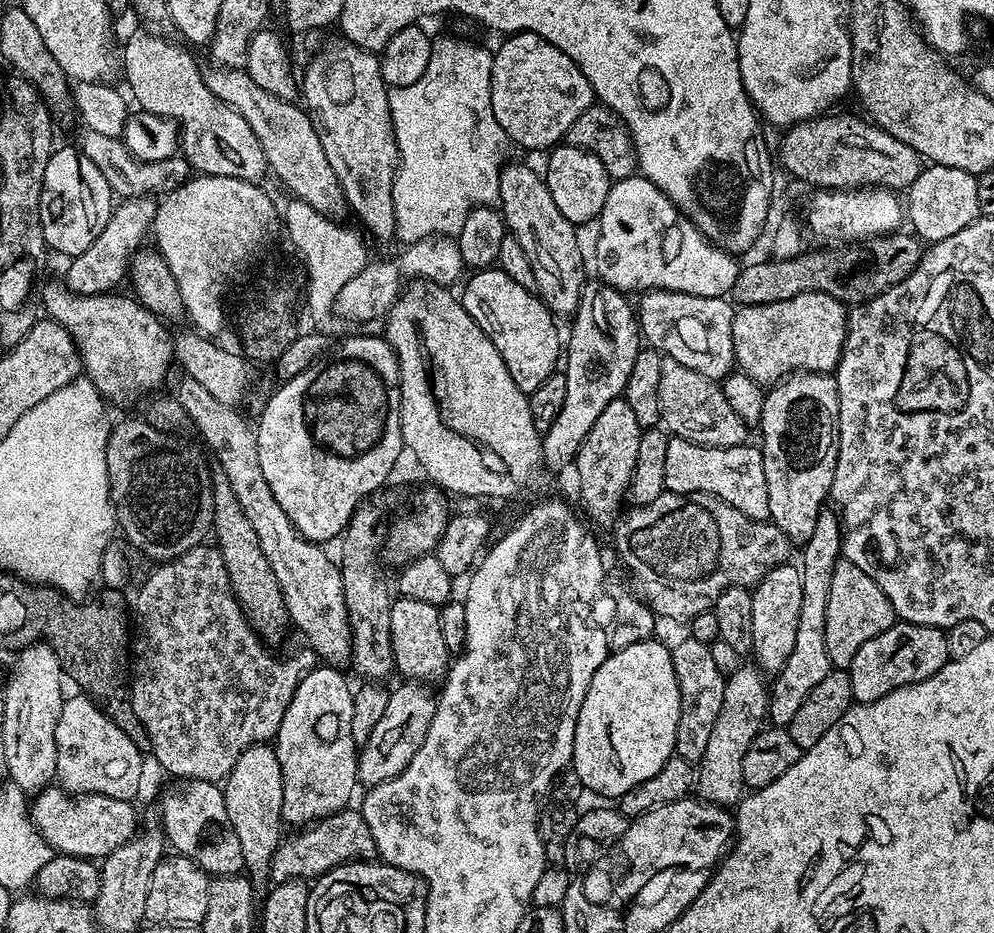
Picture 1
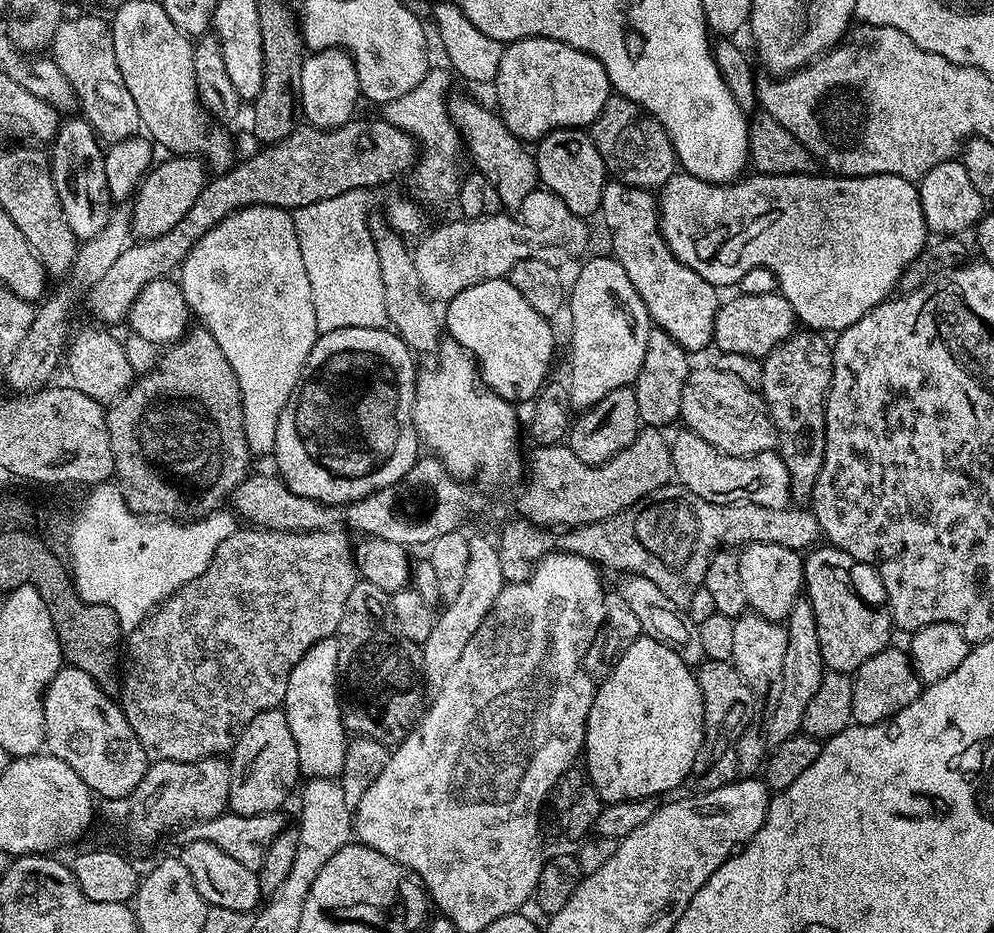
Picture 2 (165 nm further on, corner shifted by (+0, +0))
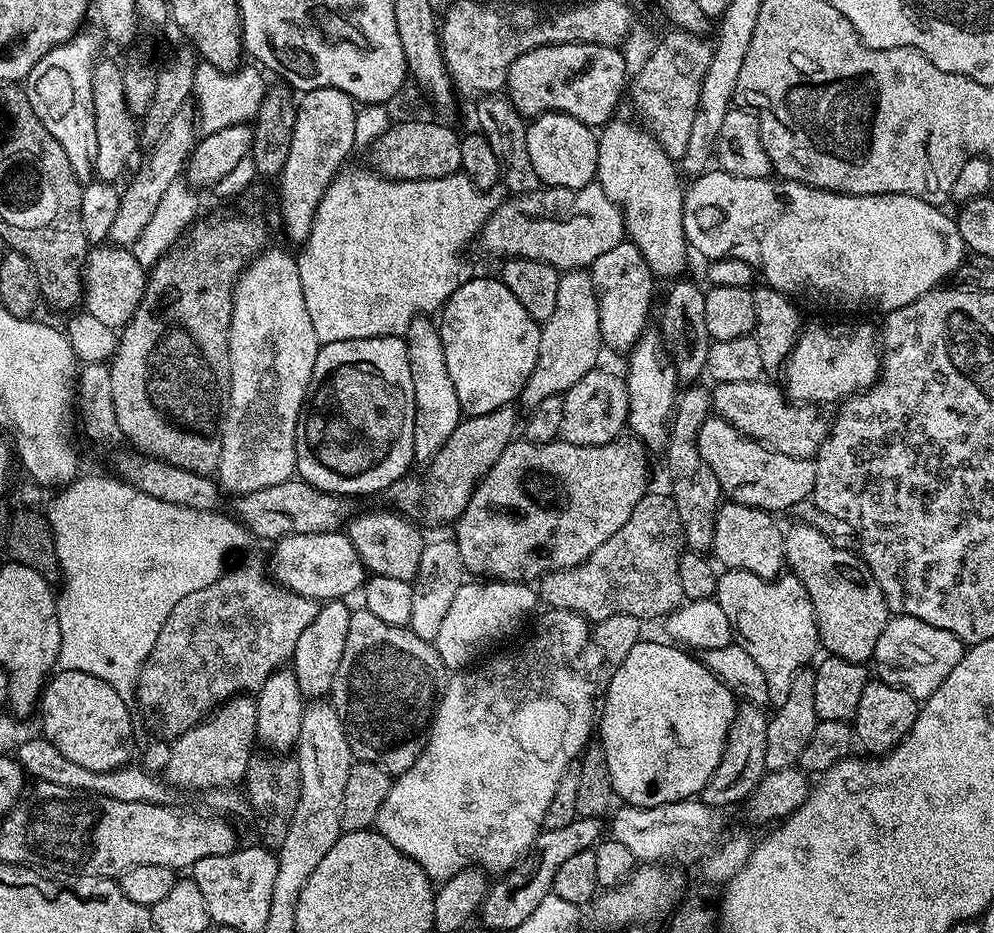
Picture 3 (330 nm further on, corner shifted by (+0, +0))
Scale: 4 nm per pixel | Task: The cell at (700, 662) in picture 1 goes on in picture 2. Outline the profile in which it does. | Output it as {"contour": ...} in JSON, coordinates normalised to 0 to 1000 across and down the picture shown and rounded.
{"contour":[[[709,706],[700,720],[700,730],[706,740],[708,753],[708,794],[704,801],[702,812],[698,812],[694,840],[701,850],[707,851],[714,847],[722,847],[726,842],[737,839],[741,835],[739,805],[724,806],[737,796],[745,783],[758,775],[757,762],[761,759],[762,743],[742,722],[742,718],[731,707]]]}

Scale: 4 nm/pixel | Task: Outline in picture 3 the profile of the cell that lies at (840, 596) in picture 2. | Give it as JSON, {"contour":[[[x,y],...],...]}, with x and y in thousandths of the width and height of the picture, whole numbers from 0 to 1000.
{"contour":[[[808,559],[798,563],[789,571],[789,599],[796,616],[802,617],[811,628],[811,637],[815,637],[828,698],[860,712],[876,708],[879,692],[883,692],[883,684],[895,663],[883,624],[860,591],[839,585],[819,564]]]}

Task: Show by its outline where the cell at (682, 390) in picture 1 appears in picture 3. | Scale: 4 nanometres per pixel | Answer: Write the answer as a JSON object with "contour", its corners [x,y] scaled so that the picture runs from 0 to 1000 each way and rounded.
{"contour":[[[768,406],[755,409],[730,409],[715,417],[716,442],[746,465],[770,476],[783,487],[795,487],[795,491],[817,493],[833,467],[834,447],[829,447],[824,436],[802,433],[793,428],[784,415],[769,412]]]}

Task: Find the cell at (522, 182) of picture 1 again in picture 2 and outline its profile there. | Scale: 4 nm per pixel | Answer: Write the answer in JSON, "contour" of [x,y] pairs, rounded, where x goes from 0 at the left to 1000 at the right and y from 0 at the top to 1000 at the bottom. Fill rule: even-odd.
{"contour":[[[454,102],[451,105],[451,121],[462,139],[469,155],[469,167],[476,171],[478,183],[484,184],[501,204],[504,220],[511,225],[522,225],[527,213],[540,205],[539,168],[529,160],[528,151],[522,150],[494,115],[486,116],[479,107],[467,103]],[[495,119],[495,120],[494,120]]]}

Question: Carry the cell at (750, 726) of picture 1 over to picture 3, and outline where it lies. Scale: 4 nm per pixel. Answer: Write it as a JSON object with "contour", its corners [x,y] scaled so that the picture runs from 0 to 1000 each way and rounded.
{"contour":[[[734,609],[721,616],[718,641],[734,666],[738,688],[746,692],[746,697],[759,705],[767,722],[771,722],[773,755],[778,760],[787,758],[799,727],[806,716],[822,706],[821,698],[824,700],[827,695],[819,650],[815,637],[811,637],[811,628],[796,615],[772,622],[745,609]]]}

